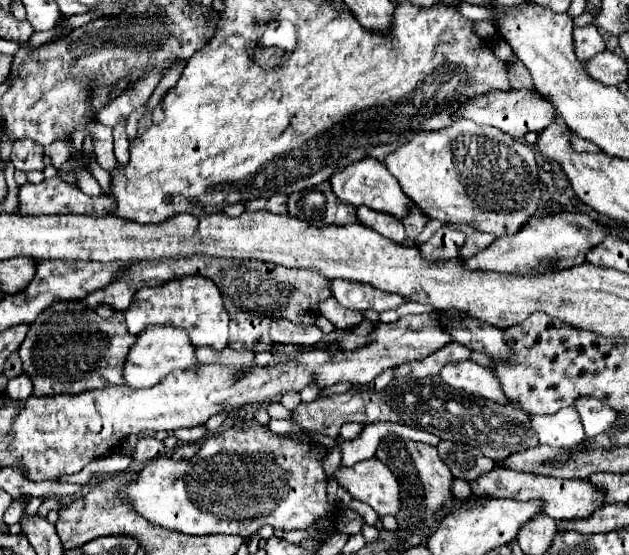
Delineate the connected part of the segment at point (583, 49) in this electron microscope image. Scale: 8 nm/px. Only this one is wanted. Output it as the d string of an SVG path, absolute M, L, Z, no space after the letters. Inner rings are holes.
M584 26L584 28L574 28L574 52L578 60L590 60L598 52L606 50L606 42L600 36L596 26Z

